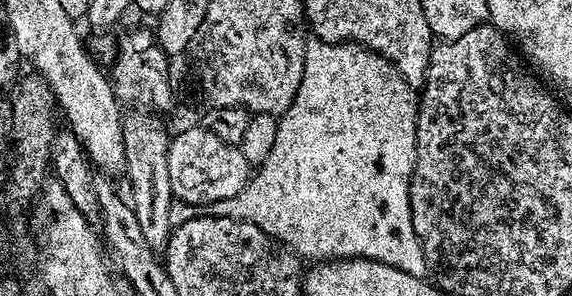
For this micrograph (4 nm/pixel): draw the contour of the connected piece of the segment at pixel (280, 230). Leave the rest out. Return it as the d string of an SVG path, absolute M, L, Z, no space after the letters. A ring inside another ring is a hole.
M311 38L306 44L306 56L304 57L304 73L302 74L302 80L300 81L300 89L296 89L296 97L292 101L292 105L288 105L288 109L282 112L278 120L278 132L276 133L276 141L272 146L270 154L266 160L263 161L262 165L253 172L252 178L249 183L246 184L245 189L240 192L236 197L227 199L224 204L225 214L229 215L231 219L243 219L249 223L255 223L256 226L263 231L266 235L270 236L271 239L289 247L291 250L298 252L299 256L303 260L309 261L309 259L322 259L321 261L337 261L339 259L371 259L372 261L380 261L384 265L392 265L396 269L400 269L404 273L412 273L412 277L417 279L426 279L428 266L426 264L425 253L420 245L420 241L416 237L416 229L412 225L412 209L410 208L410 188L406 185L406 176L412 170L414 170L414 163L416 158L414 158L414 134L413 129L416 124L418 124L418 105L419 100L416 97L408 97L408 89L411 87L410 83L405 79L405 77L398 71L396 65L391 59L386 59L378 52L376 49L371 49L362 46L361 43L326 43L322 39ZM370 135L386 135L386 141L388 141L388 135L392 137L392 143L396 145L396 149L392 149L392 157L384 157L384 155L376 155L380 153L380 149L376 149L372 143L378 143L376 139L372 139Z

